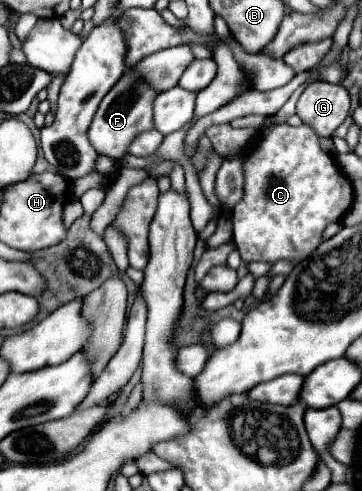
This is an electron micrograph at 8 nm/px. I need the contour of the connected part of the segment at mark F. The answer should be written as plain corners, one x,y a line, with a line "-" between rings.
126,69
120,81
108,91
108,95
102,99
92,127
88,131
90,143
100,155
108,155
112,159
122,159
130,147
130,143
144,131
152,131
152,103
156,99
156,89
150,83
144,83
144,79
136,73

